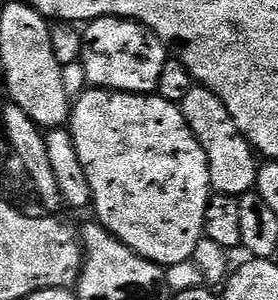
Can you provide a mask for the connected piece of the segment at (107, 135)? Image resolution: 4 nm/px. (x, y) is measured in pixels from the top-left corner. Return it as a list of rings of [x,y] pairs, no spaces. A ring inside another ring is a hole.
[[[88,88],[71,107],[70,133],[88,177],[88,187],[92,190],[90,202],[94,210],[96,206],[95,217],[101,226],[157,266],[169,268],[189,261],[204,238],[204,217],[212,181],[206,152],[186,124],[179,105],[158,96]]]

